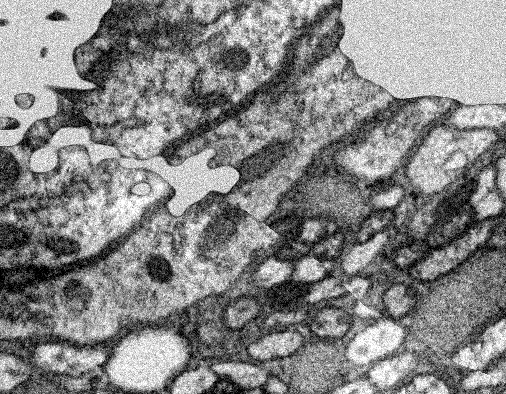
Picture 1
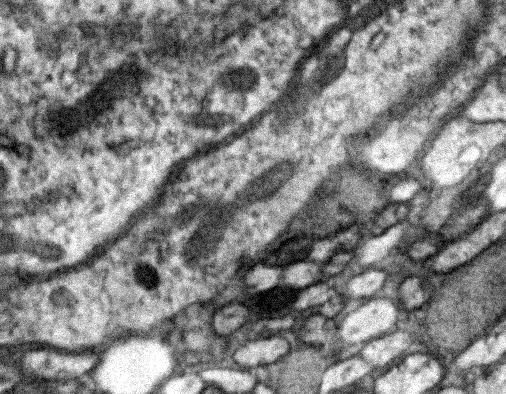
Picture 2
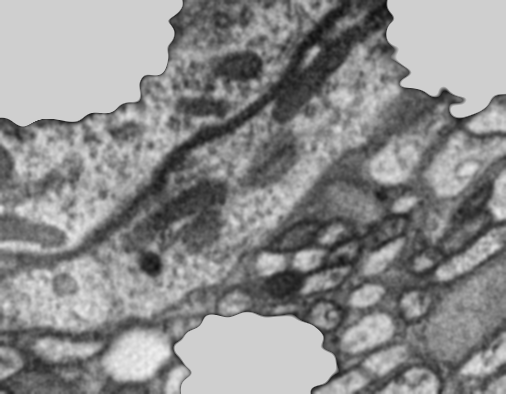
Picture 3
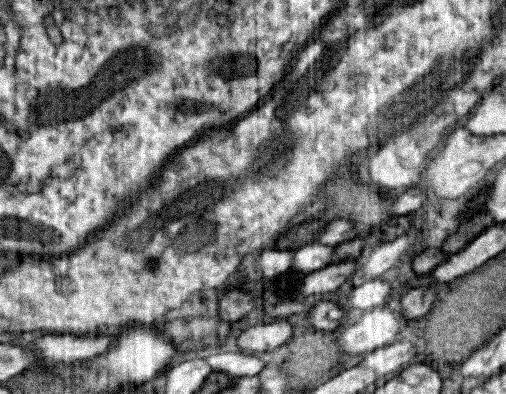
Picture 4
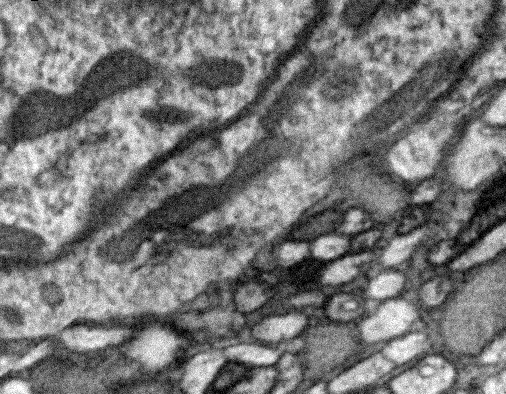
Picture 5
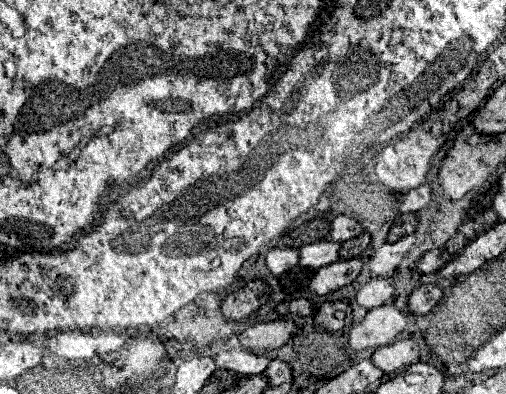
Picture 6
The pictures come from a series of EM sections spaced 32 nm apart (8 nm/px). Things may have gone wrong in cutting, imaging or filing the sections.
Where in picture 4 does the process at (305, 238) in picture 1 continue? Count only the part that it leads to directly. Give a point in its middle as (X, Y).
(339, 231)

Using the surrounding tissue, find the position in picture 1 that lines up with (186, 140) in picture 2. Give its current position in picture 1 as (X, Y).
(178, 119)

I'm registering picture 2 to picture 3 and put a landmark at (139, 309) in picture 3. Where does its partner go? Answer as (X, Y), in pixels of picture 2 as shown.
(136, 323)

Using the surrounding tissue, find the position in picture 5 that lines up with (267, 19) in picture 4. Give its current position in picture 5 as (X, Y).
(253, 28)

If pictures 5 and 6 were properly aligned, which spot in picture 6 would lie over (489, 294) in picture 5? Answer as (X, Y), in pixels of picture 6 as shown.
(475, 303)

